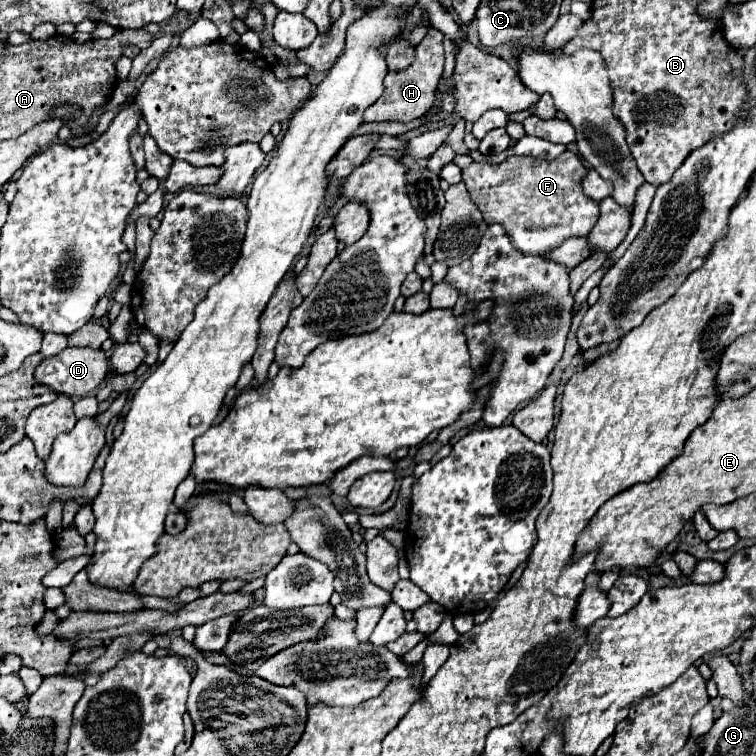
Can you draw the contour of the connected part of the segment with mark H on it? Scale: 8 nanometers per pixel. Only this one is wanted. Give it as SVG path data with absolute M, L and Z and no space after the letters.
M429 28L427 36L421 44L415 46L415 62L399 72L389 72L385 76L385 92L383 96L365 110L365 122L379 122L379 120L393 120L393 122L411 122L427 110L433 108L435 102L435 88L443 74L445 50L443 50L443 34L435 28Z

